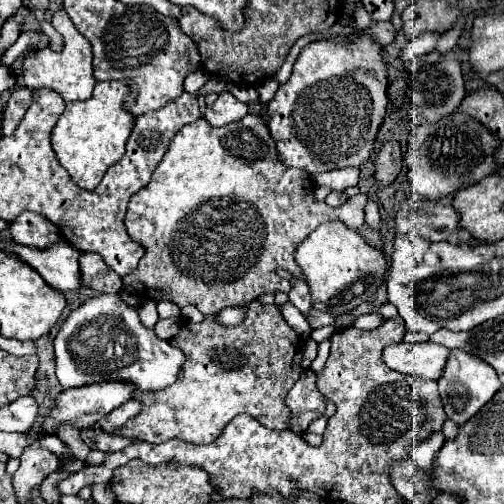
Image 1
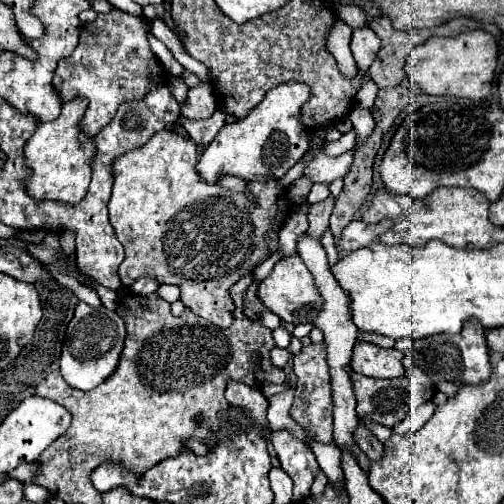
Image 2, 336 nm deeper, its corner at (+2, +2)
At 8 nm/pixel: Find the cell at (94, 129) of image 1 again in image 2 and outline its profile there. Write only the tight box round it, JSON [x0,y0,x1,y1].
[23,99,93,205]

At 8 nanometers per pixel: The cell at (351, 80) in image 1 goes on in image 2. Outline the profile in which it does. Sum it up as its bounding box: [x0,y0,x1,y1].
[197,83,309,183]

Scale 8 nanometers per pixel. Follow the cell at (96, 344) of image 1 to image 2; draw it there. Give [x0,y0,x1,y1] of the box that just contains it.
[61,303,125,391]

